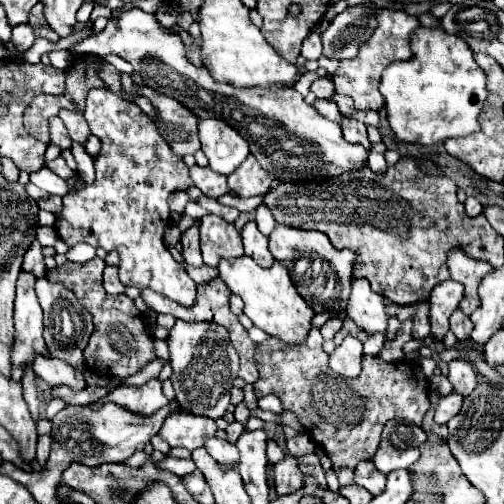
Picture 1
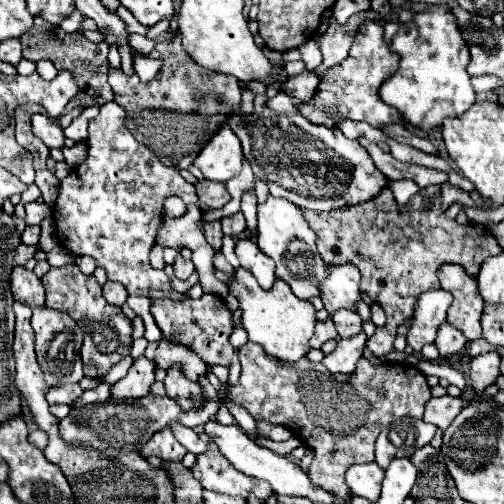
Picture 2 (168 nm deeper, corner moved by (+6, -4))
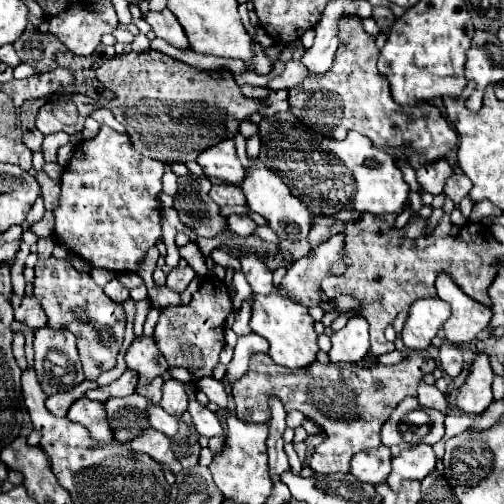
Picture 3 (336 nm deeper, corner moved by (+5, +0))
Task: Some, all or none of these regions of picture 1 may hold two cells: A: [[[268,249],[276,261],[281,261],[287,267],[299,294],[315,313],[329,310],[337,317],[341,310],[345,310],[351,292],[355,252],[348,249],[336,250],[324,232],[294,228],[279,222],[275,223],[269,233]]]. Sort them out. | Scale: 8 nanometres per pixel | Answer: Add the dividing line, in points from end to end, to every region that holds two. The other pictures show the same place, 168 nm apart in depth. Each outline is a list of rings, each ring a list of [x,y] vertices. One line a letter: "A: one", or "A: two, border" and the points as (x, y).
A: one

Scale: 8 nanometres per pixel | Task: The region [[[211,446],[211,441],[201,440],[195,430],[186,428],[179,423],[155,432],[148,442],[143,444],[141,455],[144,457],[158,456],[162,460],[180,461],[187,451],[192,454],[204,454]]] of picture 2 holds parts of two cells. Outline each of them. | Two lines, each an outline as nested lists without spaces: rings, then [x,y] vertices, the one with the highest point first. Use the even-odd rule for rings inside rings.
[[[179,423],[170,424],[177,441],[180,442],[192,454],[204,454],[211,446],[211,441],[201,440],[200,435],[195,430],[186,428]]]
[[[171,427],[162,428],[155,432],[148,442],[143,444],[141,455],[144,457],[158,456],[162,460],[180,461],[185,457],[187,449],[177,441]]]

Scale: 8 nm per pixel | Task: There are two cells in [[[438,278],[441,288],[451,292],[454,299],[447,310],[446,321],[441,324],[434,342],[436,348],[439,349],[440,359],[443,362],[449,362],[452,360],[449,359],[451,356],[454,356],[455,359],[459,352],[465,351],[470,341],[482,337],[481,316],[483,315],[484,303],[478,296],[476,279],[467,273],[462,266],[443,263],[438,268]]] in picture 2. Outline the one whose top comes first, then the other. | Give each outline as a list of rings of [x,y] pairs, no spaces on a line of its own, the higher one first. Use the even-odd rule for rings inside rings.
[[[443,263],[438,268],[441,288],[451,292],[453,302],[446,322],[461,330],[469,341],[482,337],[481,316],[484,303],[478,296],[477,281],[457,264]]]
[[[446,321],[441,324],[434,342],[443,362],[451,361],[452,359],[449,359],[451,356],[454,356],[454,359],[457,358],[458,353],[465,351],[469,343],[470,341],[461,330]]]

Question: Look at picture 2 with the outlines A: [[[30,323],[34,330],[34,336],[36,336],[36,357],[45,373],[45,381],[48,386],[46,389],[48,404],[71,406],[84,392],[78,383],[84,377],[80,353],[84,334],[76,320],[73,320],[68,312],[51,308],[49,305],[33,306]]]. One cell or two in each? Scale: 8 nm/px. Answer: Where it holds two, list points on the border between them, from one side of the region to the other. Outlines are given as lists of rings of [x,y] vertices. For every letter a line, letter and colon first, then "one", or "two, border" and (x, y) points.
A: two, border (77, 383), (50, 385), (48, 387)

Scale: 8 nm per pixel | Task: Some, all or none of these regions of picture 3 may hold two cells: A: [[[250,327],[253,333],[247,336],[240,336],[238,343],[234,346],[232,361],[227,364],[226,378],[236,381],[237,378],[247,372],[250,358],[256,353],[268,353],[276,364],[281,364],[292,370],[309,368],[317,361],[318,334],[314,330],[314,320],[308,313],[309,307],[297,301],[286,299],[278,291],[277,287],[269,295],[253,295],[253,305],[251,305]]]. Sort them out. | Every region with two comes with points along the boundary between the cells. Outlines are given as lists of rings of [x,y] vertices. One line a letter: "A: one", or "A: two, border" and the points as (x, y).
A: two, border (253, 333), (261, 335), (267, 341), (269, 344), (268, 352)

